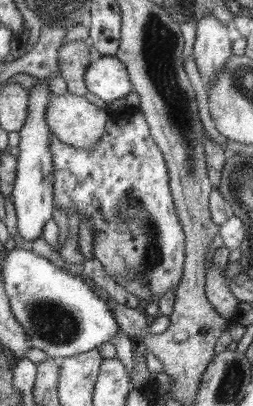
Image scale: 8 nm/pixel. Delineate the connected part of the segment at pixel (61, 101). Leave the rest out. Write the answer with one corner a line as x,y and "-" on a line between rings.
51,91
49,106
46,109
46,120
52,129
53,138
80,149
92,149
98,145
107,130
110,116
106,109
101,109
85,97
68,91
60,96

